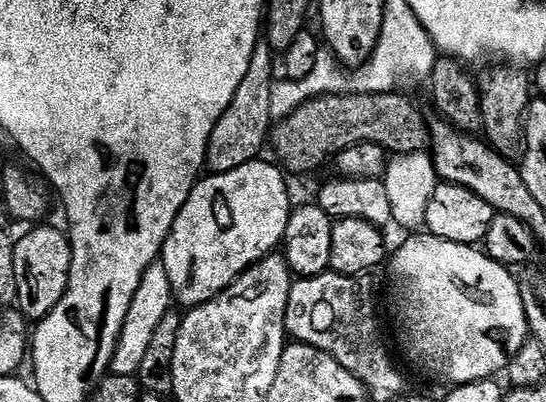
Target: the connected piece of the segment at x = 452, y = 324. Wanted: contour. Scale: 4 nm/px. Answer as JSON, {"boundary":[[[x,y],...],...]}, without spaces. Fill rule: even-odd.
{"boundary":[[[425,231],[407,237],[410,238],[395,253],[393,250],[388,261],[390,313],[394,316],[394,329],[407,359],[435,373],[440,380],[450,381],[451,386],[497,378],[497,373],[509,366],[510,358],[524,347],[530,331],[517,276],[473,245],[445,241]]]}

